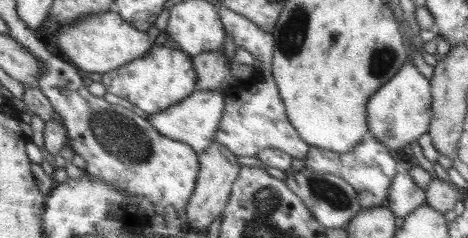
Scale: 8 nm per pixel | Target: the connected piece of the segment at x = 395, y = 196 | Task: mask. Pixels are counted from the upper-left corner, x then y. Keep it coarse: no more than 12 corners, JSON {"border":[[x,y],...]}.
{"border":[[396,173],[388,191],[392,213],[402,218],[425,204],[410,173]]}

